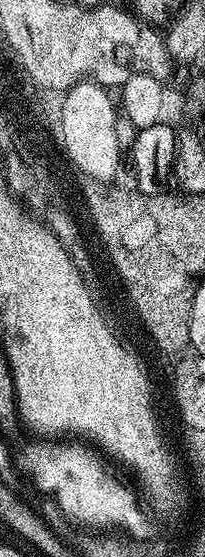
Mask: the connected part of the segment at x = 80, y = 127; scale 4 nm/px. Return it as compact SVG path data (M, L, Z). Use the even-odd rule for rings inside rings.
M82 82L66 92L64 108L61 110L61 127L66 131L67 145L71 156L79 161L87 172L95 173L104 182L111 182L119 172L121 151L117 144L114 118L117 104L107 97L108 89L100 84Z

